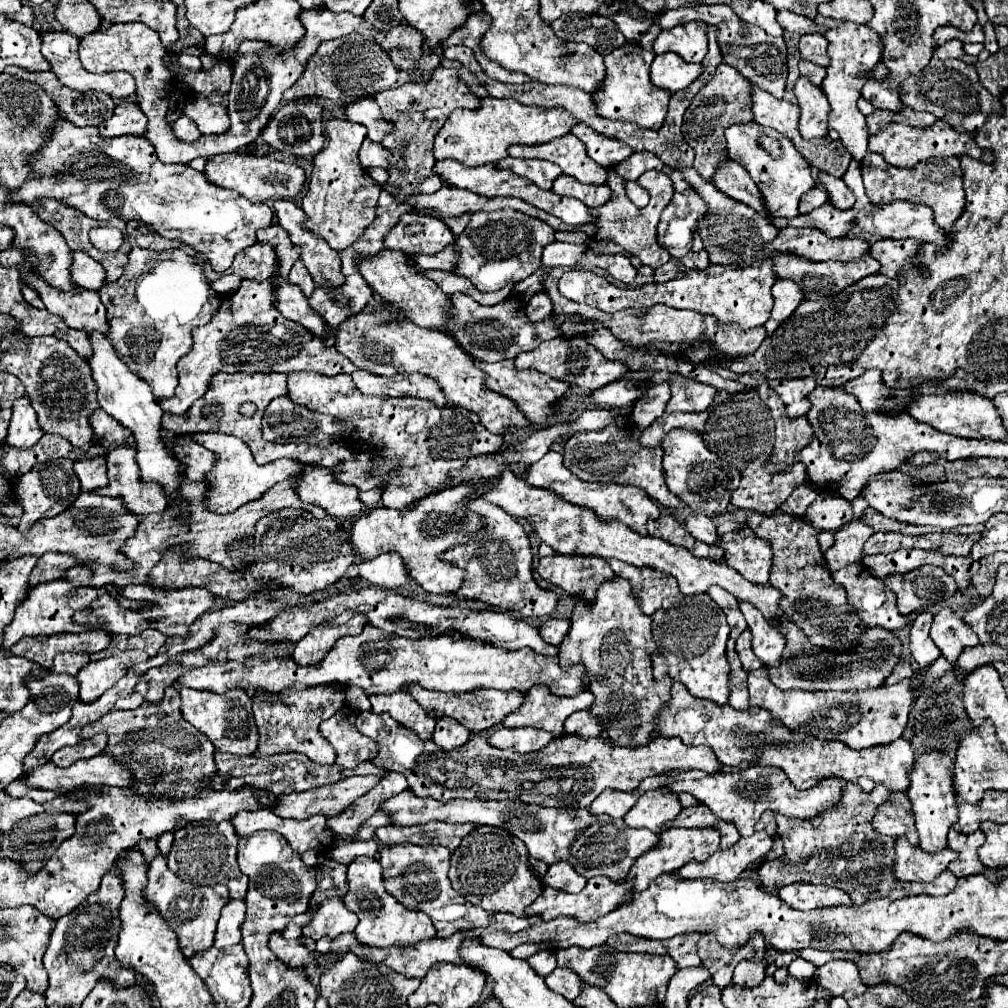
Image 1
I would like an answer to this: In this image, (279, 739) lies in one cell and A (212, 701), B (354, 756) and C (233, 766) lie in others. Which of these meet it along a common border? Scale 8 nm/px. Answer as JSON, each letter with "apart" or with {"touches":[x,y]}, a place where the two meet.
{"A":{"touches":[255,724]},"B":{"touches":[326,738]},"C":{"touches":[294,752]}}

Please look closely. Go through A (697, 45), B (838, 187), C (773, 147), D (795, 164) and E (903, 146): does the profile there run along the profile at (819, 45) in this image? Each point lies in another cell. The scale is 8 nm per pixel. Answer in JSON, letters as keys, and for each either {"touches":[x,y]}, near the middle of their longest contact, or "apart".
{"A":"apart","B":"apart","C":"apart","D":"apart","E":"apart"}

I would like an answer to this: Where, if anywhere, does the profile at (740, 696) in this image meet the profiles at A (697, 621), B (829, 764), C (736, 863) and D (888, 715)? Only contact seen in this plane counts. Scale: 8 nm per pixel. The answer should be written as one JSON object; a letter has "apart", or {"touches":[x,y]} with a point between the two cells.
{"A":{"touches":[730,671]},"B":{"touches":[737,709]},"C":"apart","D":{"touches":[747,689]}}

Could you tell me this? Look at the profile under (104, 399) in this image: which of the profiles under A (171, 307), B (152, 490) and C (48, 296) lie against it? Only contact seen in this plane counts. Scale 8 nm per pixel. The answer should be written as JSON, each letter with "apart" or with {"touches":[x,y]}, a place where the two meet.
{"A":{"touches":[130,368]},"B":{"touches":[144,480]},"C":{"touches":[98,332]}}

